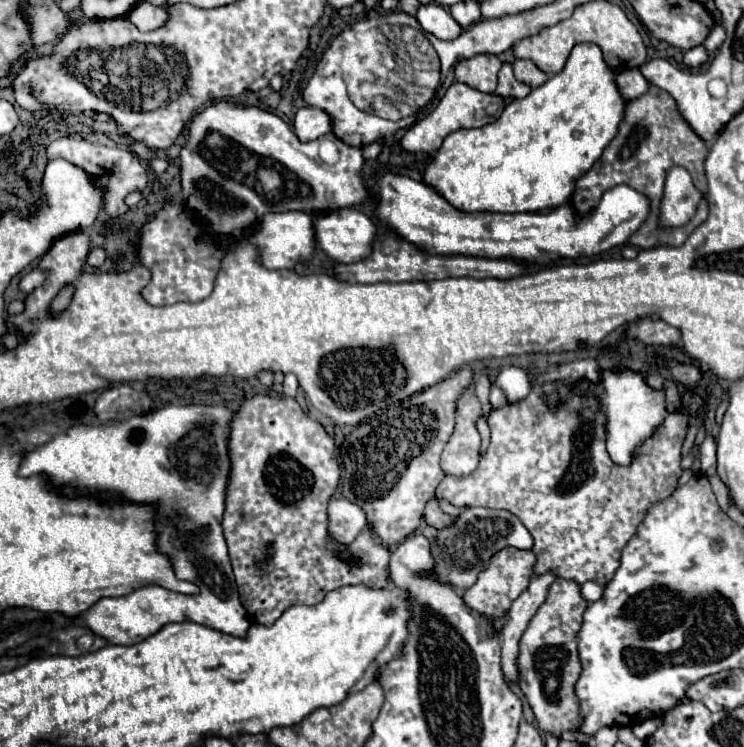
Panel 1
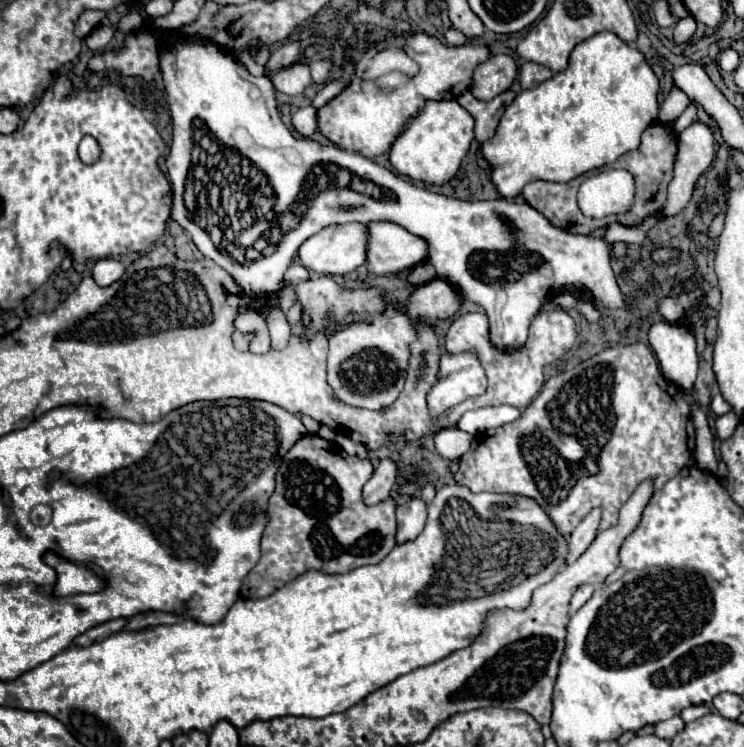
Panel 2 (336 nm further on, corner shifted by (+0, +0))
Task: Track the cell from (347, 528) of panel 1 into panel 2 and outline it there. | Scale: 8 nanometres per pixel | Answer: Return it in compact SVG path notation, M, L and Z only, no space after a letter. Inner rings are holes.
M382 460L378 464L378 468L374 470L372 478L362 488L364 504L376 506L376 504L388 500L394 482L396 482L396 464L392 460Z

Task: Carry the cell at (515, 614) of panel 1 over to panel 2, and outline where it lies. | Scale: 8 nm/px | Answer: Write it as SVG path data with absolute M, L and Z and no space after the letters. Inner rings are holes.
M594 508L594 510L578 524L578 528L570 534L570 538L568 538L568 558L566 558L566 564L572 564L572 562L574 562L580 554L584 554L584 550L592 544L592 540L596 538L598 522L600 522L600 510Z

